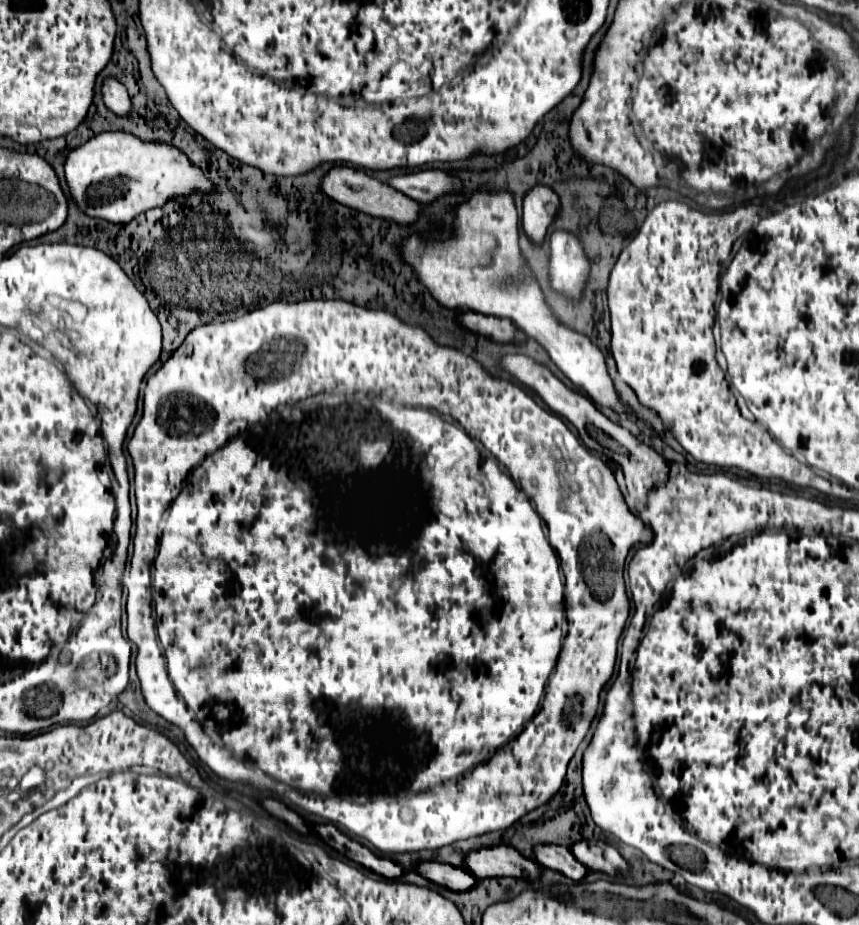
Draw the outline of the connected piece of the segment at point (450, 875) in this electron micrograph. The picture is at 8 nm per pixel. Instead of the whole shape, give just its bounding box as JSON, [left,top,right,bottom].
[418,861,478,893]

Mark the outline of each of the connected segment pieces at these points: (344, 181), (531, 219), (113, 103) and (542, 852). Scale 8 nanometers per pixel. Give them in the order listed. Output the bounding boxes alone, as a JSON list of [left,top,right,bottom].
[[320,165,420,223],[522,185,558,243],[102,77,130,115],[534,845,588,881]]

